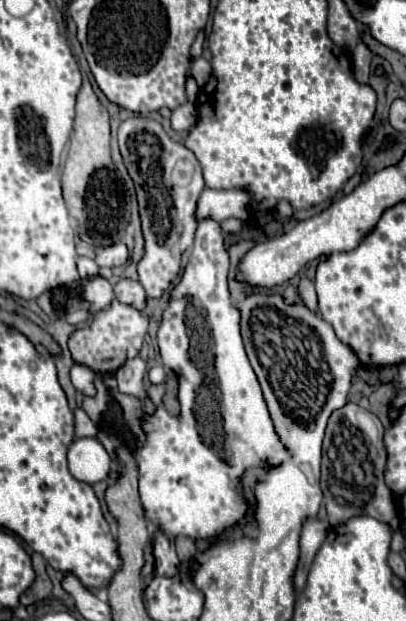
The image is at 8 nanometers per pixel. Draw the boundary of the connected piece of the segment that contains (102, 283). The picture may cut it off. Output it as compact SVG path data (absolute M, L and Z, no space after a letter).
M96 276L96 278L86 278L82 282L82 298L92 302L92 310L98 312L110 304L110 300L114 298L114 292L106 278Z

